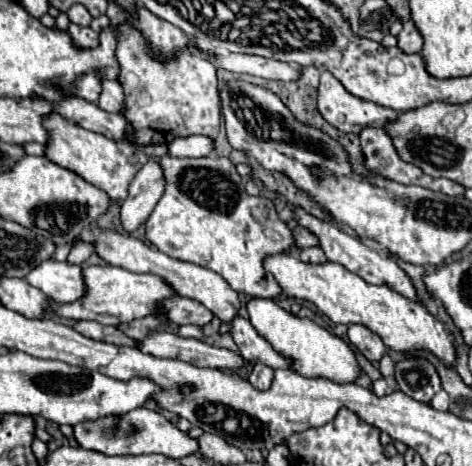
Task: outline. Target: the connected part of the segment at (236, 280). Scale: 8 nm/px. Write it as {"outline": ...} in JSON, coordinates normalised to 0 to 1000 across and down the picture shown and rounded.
{"outline":[[[347,330],[339,361],[352,403],[309,472],[309,515],[360,554],[407,562],[466,588],[508,631],[547,639],[589,635],[593,614],[564,588],[555,554],[619,536],[623,511],[576,433],[568,425],[525,421],[500,356],[470,335],[369,339]]]}

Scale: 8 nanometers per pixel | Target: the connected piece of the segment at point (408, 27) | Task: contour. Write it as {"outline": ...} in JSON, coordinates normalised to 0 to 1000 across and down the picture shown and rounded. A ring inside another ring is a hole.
{"outline":[[[860,47],[852,69],[843,73],[843,94],[839,94],[852,112],[860,116],[886,116],[894,103],[894,73],[886,73],[877,47]]]}

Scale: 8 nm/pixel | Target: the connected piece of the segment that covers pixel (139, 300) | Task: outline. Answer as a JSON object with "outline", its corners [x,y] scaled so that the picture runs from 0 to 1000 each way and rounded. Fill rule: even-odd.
{"outline":[[[182,571],[174,575],[178,597],[178,635],[148,652],[127,652],[106,644],[106,661],[97,674],[114,674],[127,682],[157,682],[157,687],[203,687],[212,695],[250,700],[263,691],[280,691],[284,682],[305,682],[326,670],[326,657],[343,639],[360,639],[360,614],[343,605],[343,597],[326,588],[288,588],[267,575],[250,571]]]}

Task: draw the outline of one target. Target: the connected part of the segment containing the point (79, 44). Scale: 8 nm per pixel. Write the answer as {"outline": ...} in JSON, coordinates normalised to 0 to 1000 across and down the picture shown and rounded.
{"outline":[[[148,56],[144,73],[161,103],[197,103],[210,92],[210,71],[191,58]]]}

